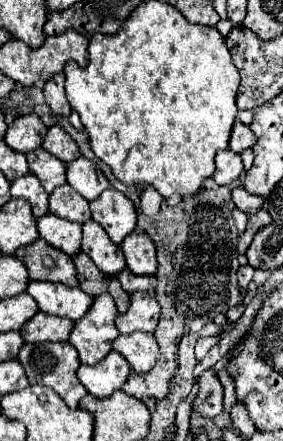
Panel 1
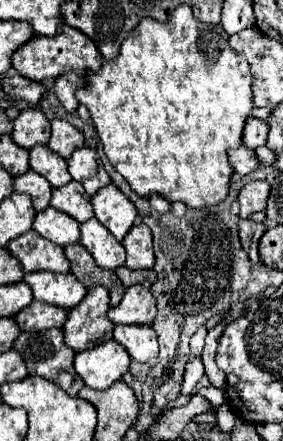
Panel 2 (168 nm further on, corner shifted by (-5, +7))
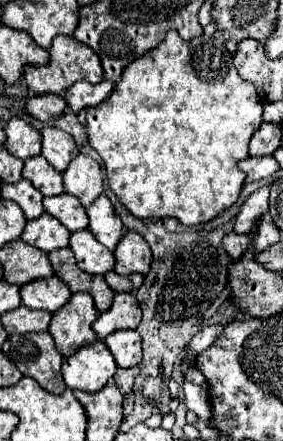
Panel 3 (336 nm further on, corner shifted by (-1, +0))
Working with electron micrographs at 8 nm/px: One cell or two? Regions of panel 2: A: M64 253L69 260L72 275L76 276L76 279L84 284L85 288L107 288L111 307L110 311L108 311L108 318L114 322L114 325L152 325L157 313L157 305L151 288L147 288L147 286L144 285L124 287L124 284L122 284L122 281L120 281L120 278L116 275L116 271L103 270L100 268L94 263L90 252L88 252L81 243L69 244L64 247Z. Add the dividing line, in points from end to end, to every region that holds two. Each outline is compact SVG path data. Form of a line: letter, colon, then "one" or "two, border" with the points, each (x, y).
A: two, border (127, 288), (119, 302), (111, 307)

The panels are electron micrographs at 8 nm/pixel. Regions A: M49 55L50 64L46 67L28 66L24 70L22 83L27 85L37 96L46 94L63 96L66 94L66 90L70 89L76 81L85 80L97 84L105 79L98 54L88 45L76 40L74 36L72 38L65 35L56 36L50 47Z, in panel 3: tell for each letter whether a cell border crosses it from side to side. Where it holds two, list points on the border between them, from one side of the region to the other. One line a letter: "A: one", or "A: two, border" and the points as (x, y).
A: one

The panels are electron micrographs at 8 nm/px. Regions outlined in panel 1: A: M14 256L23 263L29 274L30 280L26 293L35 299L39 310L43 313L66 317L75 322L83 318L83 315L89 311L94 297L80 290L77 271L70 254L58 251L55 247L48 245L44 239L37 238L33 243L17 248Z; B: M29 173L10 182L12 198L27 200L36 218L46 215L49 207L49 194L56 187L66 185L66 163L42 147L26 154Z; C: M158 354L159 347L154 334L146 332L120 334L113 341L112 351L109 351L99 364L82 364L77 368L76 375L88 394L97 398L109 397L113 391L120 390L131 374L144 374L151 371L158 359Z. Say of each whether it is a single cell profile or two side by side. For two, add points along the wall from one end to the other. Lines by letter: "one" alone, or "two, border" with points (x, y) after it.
A: two, border (30, 280), (47, 280), (68, 286), (77, 286)
B: two, border (29, 172), (38, 180), (48, 194)
C: two, border (112, 350), (116, 350), (128, 362), (133, 372)

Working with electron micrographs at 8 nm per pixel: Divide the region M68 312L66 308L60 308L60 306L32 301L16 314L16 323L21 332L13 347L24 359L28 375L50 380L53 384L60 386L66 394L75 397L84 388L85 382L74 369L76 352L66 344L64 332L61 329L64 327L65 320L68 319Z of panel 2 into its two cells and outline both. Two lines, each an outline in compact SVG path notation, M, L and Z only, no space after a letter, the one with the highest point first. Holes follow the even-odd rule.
M34 300L18 312L15 319L21 331L61 329L68 319L68 312L66 308Z
M62 329L21 331L13 347L24 359L28 375L40 376L50 380L72 397L78 396L80 390L84 388L84 380L78 376L76 369L74 369L76 352L66 344Z

